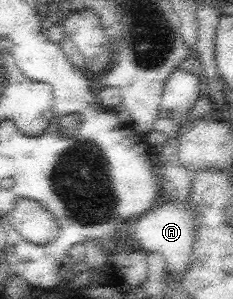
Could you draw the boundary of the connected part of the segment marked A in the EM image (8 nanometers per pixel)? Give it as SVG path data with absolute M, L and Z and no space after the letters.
M160 202L147 213L144 213L136 222L128 227L128 240L135 245L135 249L158 253L163 255L167 270L176 278L184 278L191 264L195 236L197 235L195 220L197 216L188 203L177 205L176 203Z

